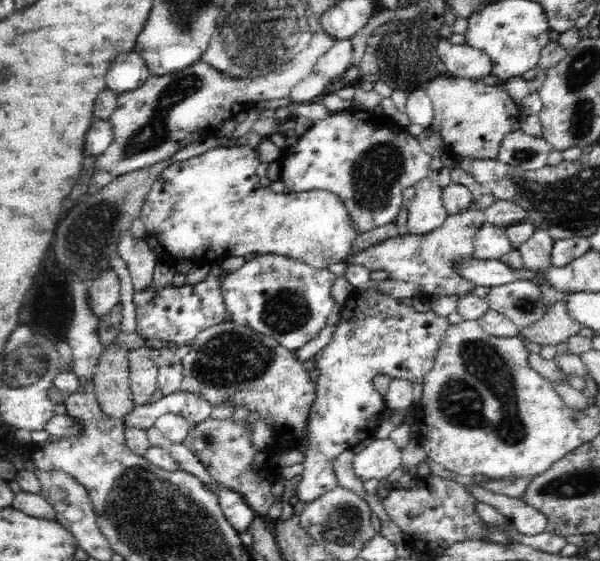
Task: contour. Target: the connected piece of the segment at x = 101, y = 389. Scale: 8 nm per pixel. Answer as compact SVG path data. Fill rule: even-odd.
M119 328L119 336L105 346L97 372L92 376L96 400L102 412L119 423L123 423L125 416L135 408L129 383L128 359L131 351L125 346L124 338L125 333Z

